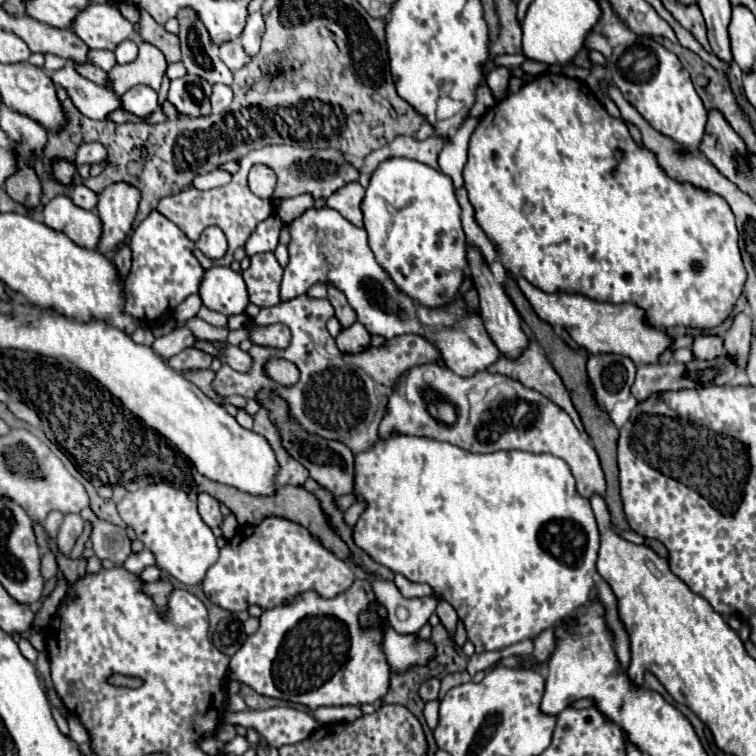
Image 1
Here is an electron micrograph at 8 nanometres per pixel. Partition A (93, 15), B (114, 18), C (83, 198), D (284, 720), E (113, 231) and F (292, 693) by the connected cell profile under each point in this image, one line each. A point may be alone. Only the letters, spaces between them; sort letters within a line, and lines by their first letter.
A B
C
D
E
F

